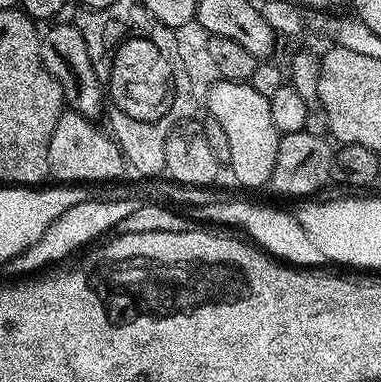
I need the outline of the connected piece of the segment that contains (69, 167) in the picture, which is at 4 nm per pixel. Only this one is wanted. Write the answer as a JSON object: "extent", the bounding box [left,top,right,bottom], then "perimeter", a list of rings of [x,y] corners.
{"extent":[47,111,126,183],"perimeter":[[[66,111],[62,113],[59,123],[55,123],[55,135],[51,135],[51,147],[47,147],[47,163],[49,164],[49,177],[57,183],[100,183],[116,182],[121,172],[126,172],[125,157],[121,153],[117,142],[104,128],[97,126],[96,120],[87,118],[82,113]]]}

